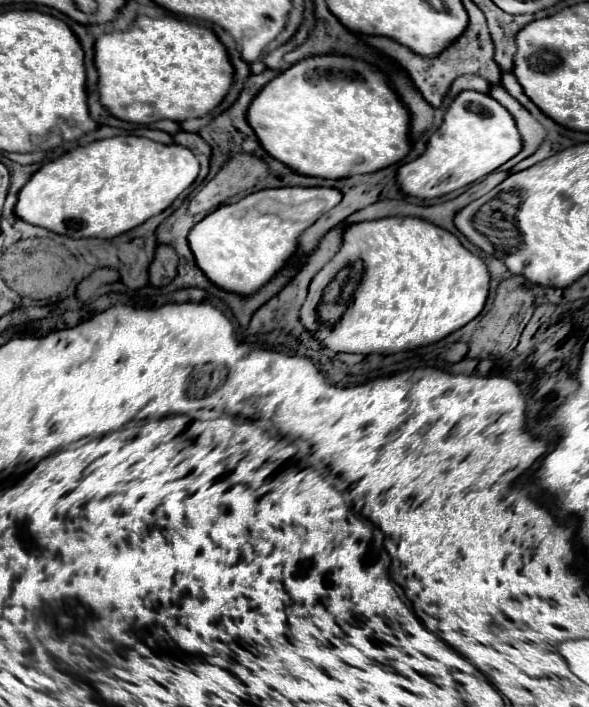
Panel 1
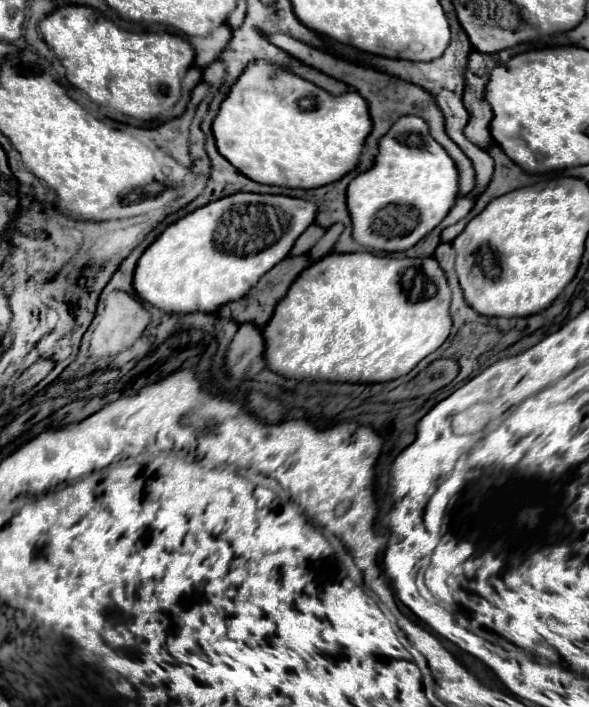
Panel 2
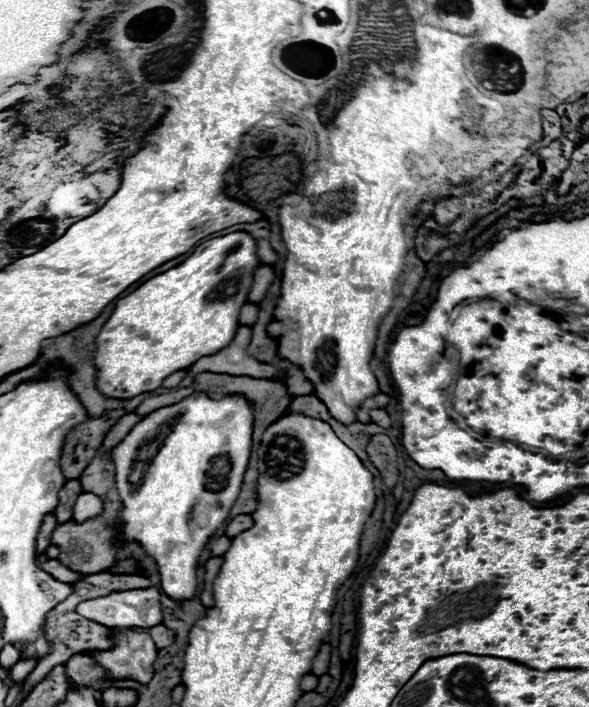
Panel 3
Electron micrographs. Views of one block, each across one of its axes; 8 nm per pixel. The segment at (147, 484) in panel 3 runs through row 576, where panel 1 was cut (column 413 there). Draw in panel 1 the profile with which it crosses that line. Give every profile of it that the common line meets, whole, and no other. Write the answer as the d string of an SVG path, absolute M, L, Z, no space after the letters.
M464 90L446 110L442 126L430 136L426 152L414 162L404 164L398 170L396 180L408 196L438 198L484 178L514 158L520 150L522 138L512 114L490 94Z

